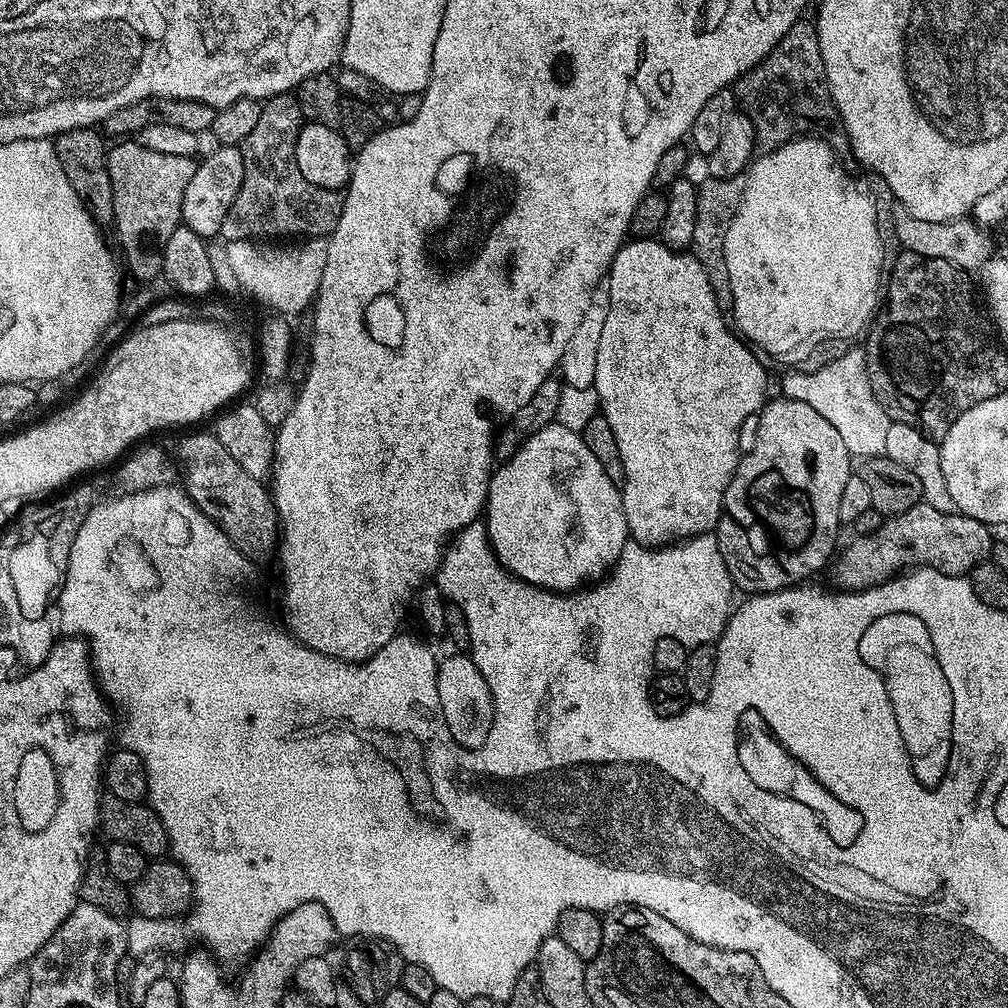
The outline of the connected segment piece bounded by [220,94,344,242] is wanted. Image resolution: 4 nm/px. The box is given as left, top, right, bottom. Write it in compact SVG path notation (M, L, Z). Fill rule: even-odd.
M285 94L283 96L270 96L267 100L261 103L260 113L258 114L258 122L257 124L255 124L254 130L250 130L250 134L246 134L244 143L240 148L240 153L242 154L242 158L244 159L244 177L242 178L242 190L238 190L238 198L234 198L234 206L230 206L230 214L226 214L226 218L224 219L224 221L222 222L222 226L220 227L220 236L223 237L225 241L231 242L234 240L254 240L260 242L263 241L265 238L272 238L268 236L300 236L296 238L324 238L332 233L332 231L338 226L338 218L342 214L342 206L344 205L343 195L341 195L339 191L331 192L330 190L326 190L325 188L319 188L318 186L314 186L310 182L306 182L306 178L302 178L302 170L298 170L298 162L296 161L296 143L298 142L298 134L300 133L301 128L304 127L305 123L306 117L302 109L300 109L300 101L295 95Z

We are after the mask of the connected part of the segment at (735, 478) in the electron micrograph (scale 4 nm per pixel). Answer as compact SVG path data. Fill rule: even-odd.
M786 395L779 399L769 399L759 413L752 449L740 457L724 495L720 523L714 529L732 583L744 594L777 592L780 588L799 585L833 559L837 551L836 535L842 531L838 501L842 499L846 482L854 474L854 457L846 442L842 442L838 430L834 430L818 410L806 406L806 402L798 402Z

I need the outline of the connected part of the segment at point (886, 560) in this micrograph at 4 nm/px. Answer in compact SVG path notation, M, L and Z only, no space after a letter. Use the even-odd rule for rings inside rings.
M923 502L910 506L897 516L887 517L878 526L878 530L868 536L857 535L853 544L848 544L835 557L831 565L832 576L837 580L839 587L844 590L860 591L863 588L873 588L882 582L892 579L901 570L913 568L936 568L947 576L964 576L971 573L978 564L985 563L989 559L994 543L993 529L989 525L978 522L974 518L963 515L955 510L943 512L934 510L934 506Z

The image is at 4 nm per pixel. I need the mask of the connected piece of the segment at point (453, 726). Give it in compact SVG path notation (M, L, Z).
M451 655L445 660L443 657L436 669L438 702L442 702L442 718L446 718L446 726L450 726L450 734L454 742L461 744L465 750L481 748L490 734L492 725L490 686L486 686L486 678L482 678L482 670L478 670L471 655Z

